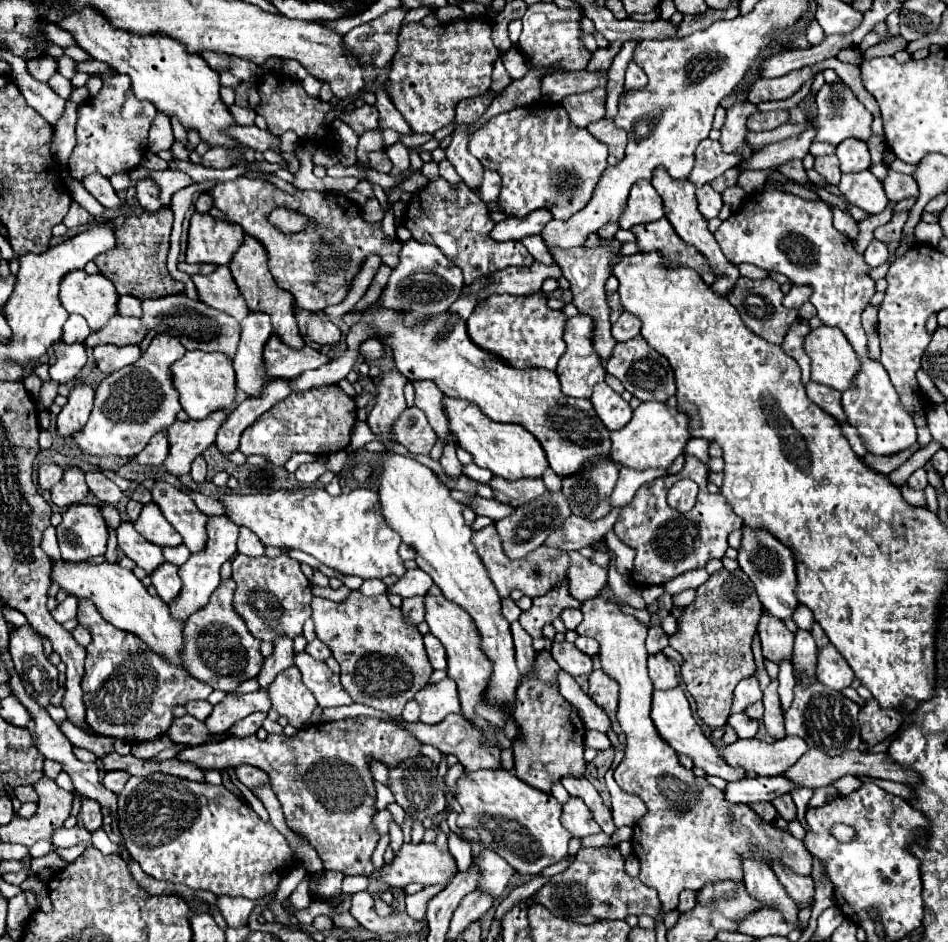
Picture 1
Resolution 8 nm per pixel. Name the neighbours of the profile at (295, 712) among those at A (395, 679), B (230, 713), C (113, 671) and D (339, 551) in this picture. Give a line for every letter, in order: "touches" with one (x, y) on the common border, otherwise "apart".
A: apart
B: touches (269, 698)
C: apart
D: apart

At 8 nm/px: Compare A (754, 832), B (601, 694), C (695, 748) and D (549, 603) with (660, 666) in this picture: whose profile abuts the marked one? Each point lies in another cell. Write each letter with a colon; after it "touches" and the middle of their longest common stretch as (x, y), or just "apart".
A: touches (648, 673)
B: apart
C: touches (666, 689)
D: apart

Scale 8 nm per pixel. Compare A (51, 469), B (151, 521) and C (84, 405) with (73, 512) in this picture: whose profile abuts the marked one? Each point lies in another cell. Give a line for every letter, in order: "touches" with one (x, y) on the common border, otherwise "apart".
A: apart
B: apart
C: apart

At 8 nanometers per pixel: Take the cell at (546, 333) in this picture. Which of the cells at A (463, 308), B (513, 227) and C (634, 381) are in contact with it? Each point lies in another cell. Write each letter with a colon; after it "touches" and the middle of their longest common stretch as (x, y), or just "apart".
A: touches (472, 311)
B: apart
C: apart

